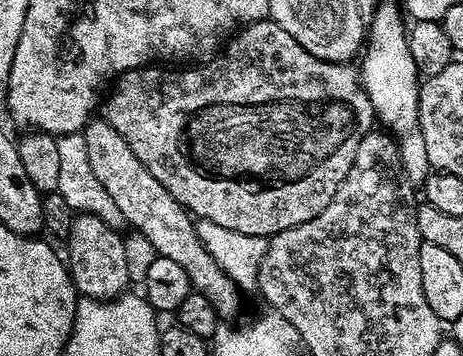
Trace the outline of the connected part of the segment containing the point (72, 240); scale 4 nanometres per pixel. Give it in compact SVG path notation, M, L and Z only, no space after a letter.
M94 214L75 215L66 239L66 263L79 295L87 299L106 300L116 299L125 293L125 287L129 287L131 280L128 276L124 239L117 229L106 225Z

